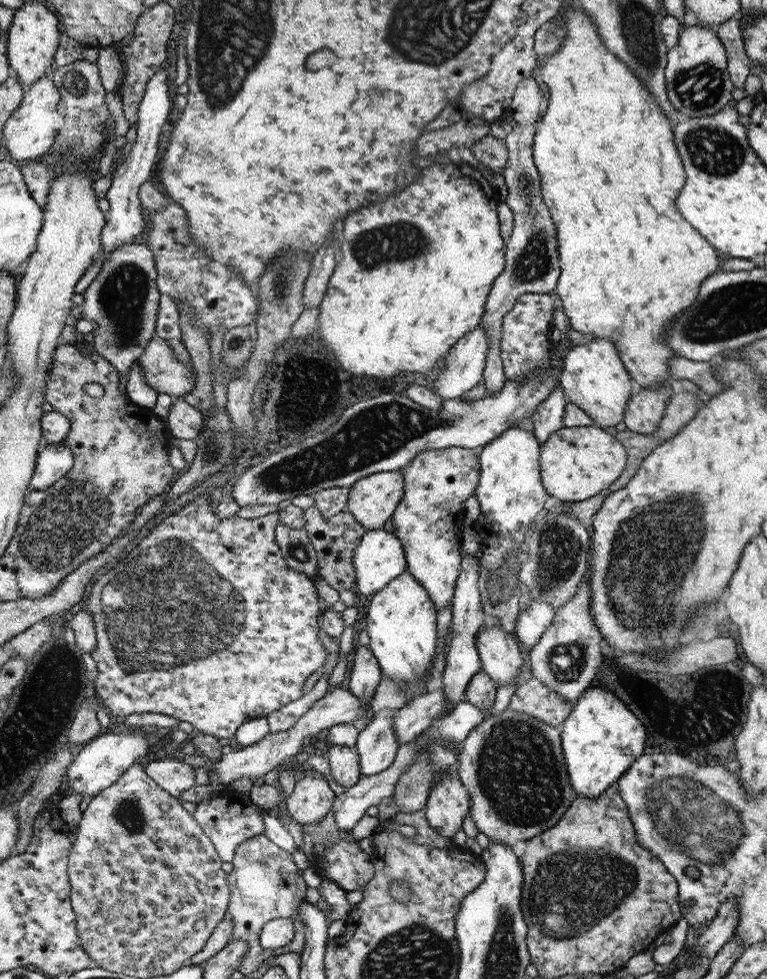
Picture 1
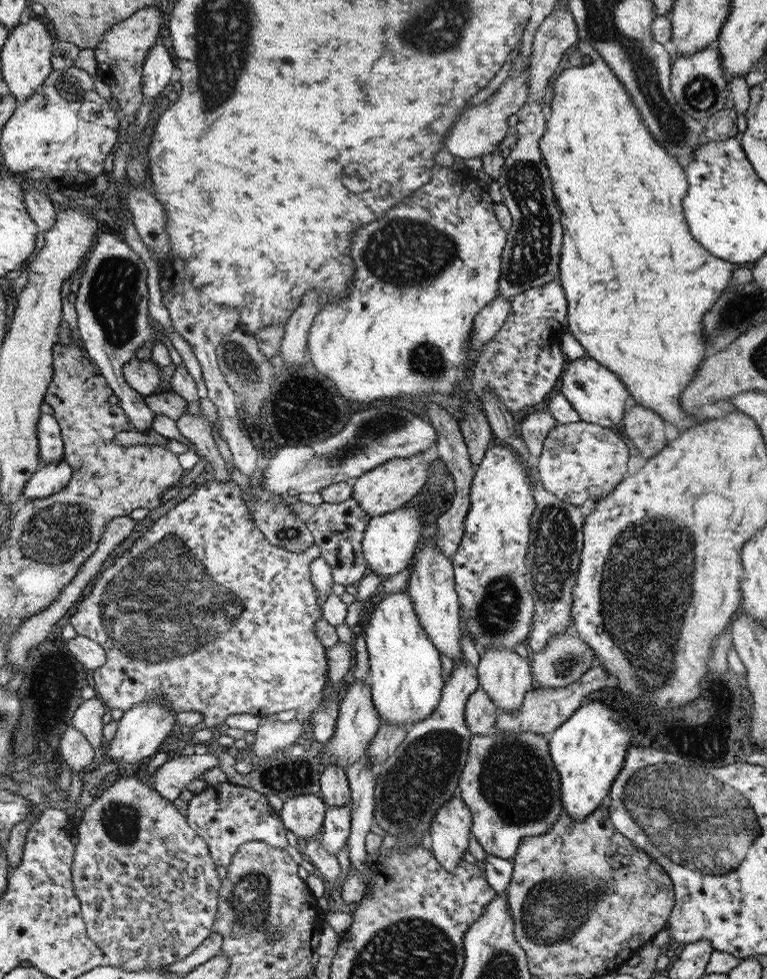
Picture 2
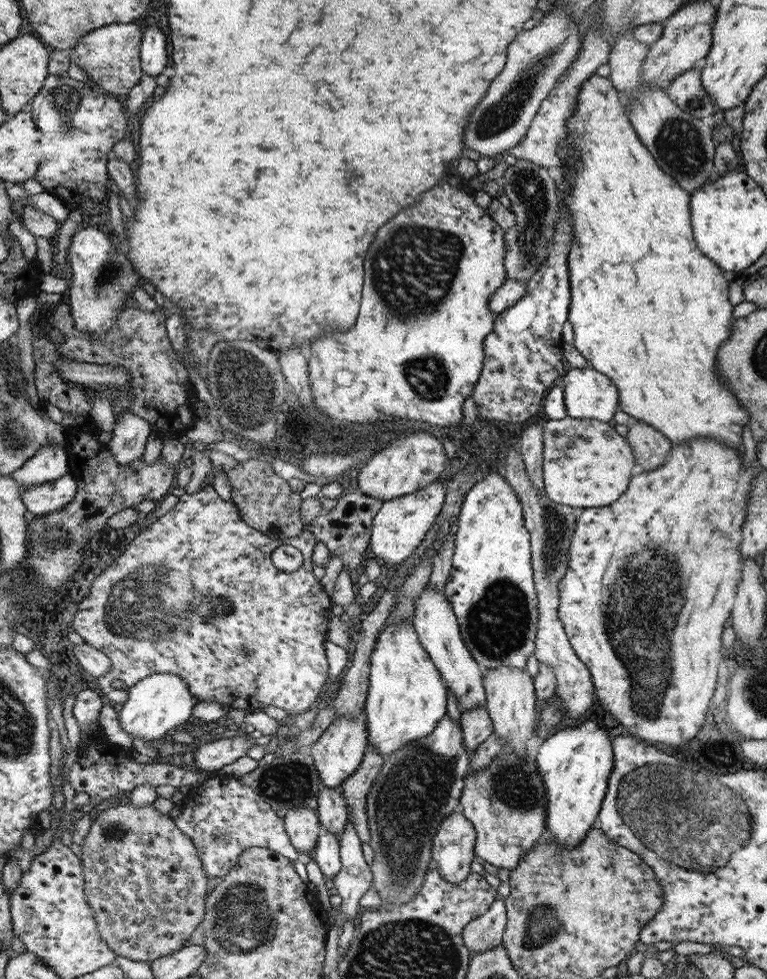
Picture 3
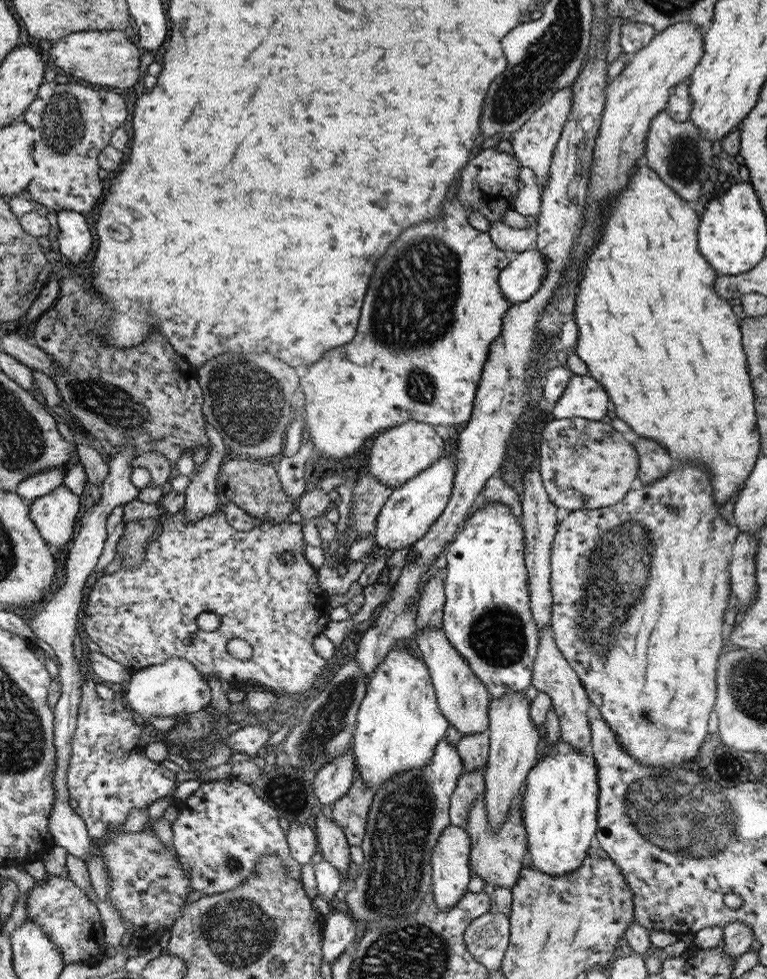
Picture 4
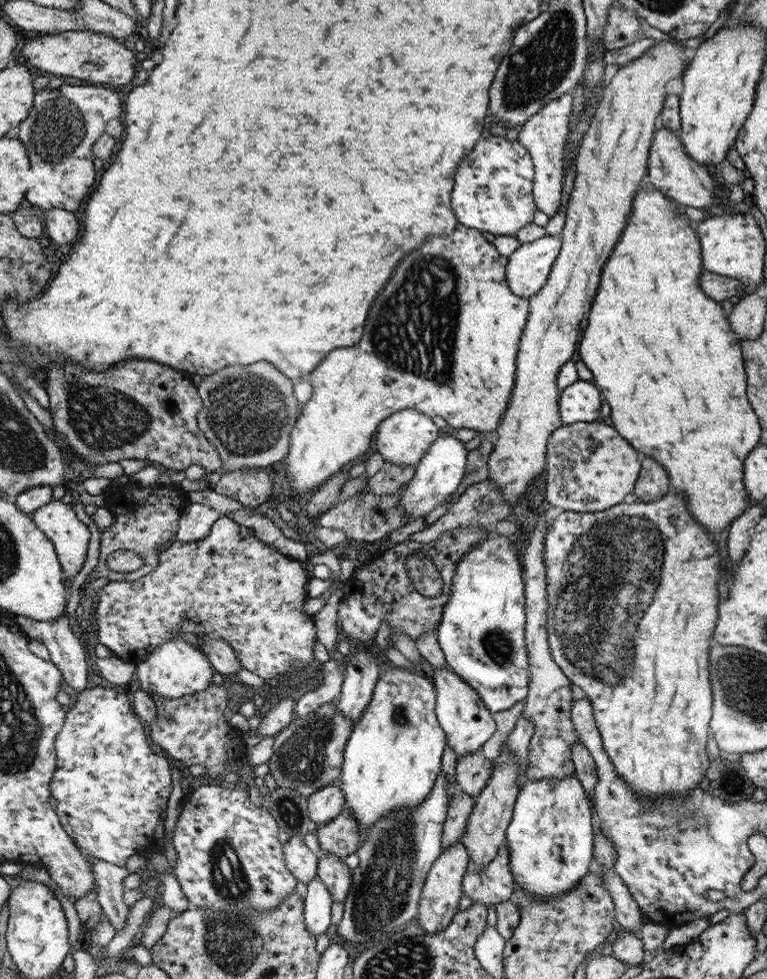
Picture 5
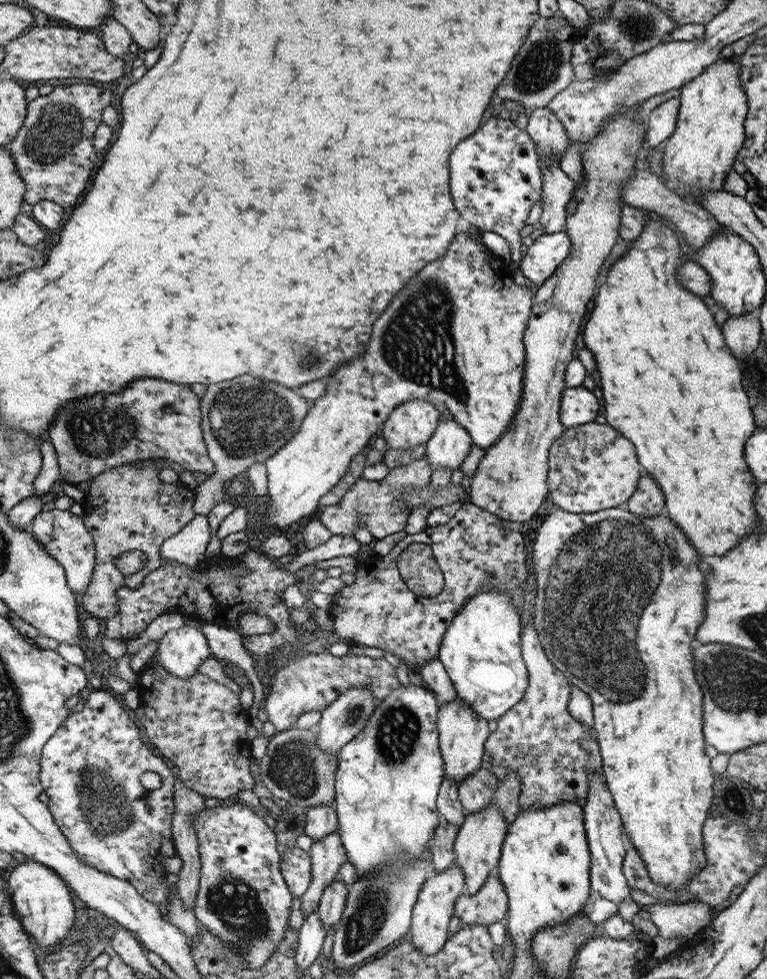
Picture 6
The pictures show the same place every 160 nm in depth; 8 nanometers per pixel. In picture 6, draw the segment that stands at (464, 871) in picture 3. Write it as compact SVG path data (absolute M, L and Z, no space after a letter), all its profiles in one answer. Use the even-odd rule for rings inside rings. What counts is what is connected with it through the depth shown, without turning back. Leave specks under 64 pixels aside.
M455 862L446 867L446 870L437 872L436 875L428 879L423 885L422 892L419 893L418 902L411 918L411 941L417 949L425 955L433 955L439 952L448 940L448 926L455 913L456 902L465 893L466 878L464 870Z

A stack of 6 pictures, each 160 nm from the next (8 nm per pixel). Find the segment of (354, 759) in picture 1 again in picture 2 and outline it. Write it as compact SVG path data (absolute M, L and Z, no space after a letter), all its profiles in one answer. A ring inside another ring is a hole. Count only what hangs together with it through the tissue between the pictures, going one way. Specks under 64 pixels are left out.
M329 764L320 776L320 794L329 808L342 808L351 803L351 786L345 768Z

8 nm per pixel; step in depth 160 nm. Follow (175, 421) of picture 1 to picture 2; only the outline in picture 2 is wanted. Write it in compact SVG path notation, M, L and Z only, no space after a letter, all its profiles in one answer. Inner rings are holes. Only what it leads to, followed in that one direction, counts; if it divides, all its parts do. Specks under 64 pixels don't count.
M186 409L181 418L176 420L176 426L180 434L194 444L197 454L206 458L207 462L215 468L214 480L220 483L230 481L224 459L220 456L212 437L212 426L208 416L204 413L193 415Z

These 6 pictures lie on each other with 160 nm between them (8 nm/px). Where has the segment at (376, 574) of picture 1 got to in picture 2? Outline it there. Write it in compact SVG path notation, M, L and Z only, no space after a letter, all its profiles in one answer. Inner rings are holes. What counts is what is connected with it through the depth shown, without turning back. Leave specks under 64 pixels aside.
M415 499L388 514L371 517L361 542L369 572L374 572L385 579L407 569L414 557L416 547L420 543L427 514L429 514L429 508L425 506L425 502Z

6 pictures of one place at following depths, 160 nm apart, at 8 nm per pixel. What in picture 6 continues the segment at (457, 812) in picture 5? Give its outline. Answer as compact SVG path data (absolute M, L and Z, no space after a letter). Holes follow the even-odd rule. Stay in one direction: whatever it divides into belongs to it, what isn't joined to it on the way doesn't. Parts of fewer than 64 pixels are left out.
M440 820L440 826L436 828L436 834L430 842L430 851L433 854L431 859L435 864L435 872L442 872L446 867L455 862L456 853L454 852L454 842L458 835L458 826L451 822Z

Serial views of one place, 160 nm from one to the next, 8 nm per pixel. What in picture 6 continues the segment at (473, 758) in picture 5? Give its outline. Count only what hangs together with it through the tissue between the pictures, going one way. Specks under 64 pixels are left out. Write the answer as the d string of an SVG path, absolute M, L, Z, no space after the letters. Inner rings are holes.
M481 767L476 774L470 774L457 786L458 798L468 815L492 806L498 789L499 779L492 774L492 770Z

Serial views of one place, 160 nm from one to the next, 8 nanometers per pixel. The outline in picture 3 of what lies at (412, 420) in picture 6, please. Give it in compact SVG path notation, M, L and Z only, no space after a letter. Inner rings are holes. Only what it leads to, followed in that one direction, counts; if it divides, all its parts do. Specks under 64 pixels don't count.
M418 432L400 436L378 450L359 471L358 486L364 494L384 503L393 498L412 494L432 484L444 470L446 453L443 444L432 434Z

